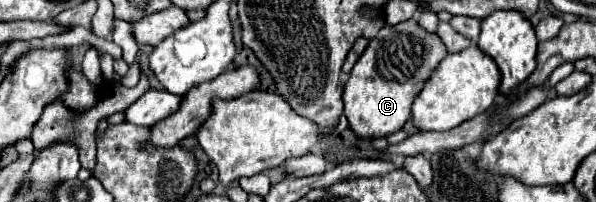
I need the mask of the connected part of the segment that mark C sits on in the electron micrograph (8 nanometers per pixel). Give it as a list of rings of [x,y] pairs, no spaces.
[[[416,19],[398,25],[384,25],[354,65],[344,83],[344,113],[358,137],[386,137],[404,127],[412,115],[412,103],[422,91],[430,73],[448,55],[436,33],[428,33]]]

